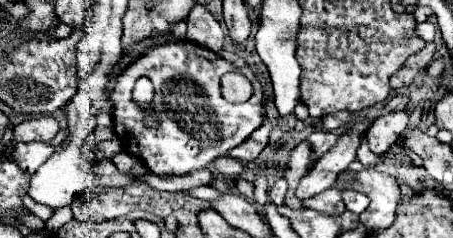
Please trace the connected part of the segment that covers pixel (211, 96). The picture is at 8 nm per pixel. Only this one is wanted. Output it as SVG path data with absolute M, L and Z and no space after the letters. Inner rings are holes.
M170 42L154 46L148 54L128 66L118 78L110 94L114 108L114 132L122 148L136 156L154 174L186 174L202 170L216 158L226 156L228 150L242 144L264 122L264 90L256 80L252 68L236 68L220 54L192 42ZM226 72L240 72L254 84L254 96L244 104L230 104L220 94L220 78ZM138 78L150 78L156 90L154 110L160 116L160 126L148 130L144 126L144 112L134 106L132 90Z

